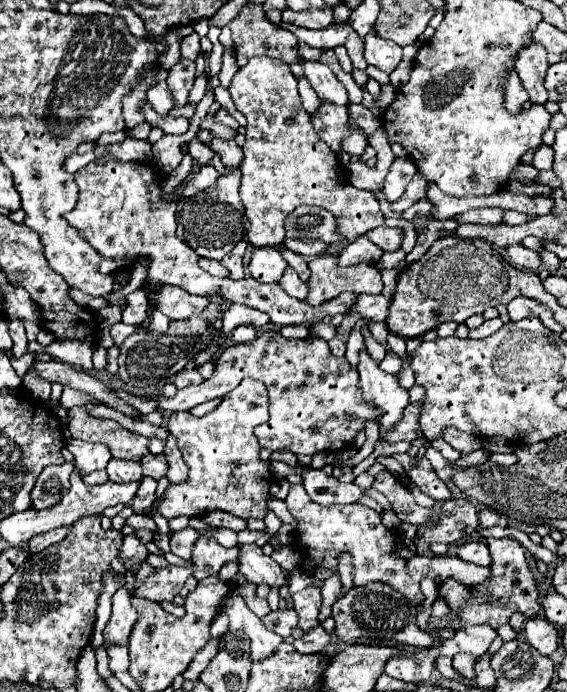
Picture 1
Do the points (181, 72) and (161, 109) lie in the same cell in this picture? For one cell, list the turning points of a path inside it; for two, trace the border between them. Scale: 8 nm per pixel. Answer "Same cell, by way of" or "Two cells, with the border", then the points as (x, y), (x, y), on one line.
Two cells, with the border (168, 71), (169, 75), (167, 78), (167, 88), (168, 91), (170, 91), (170, 93), (172, 94), (172, 99), (174, 100), (173, 108)

